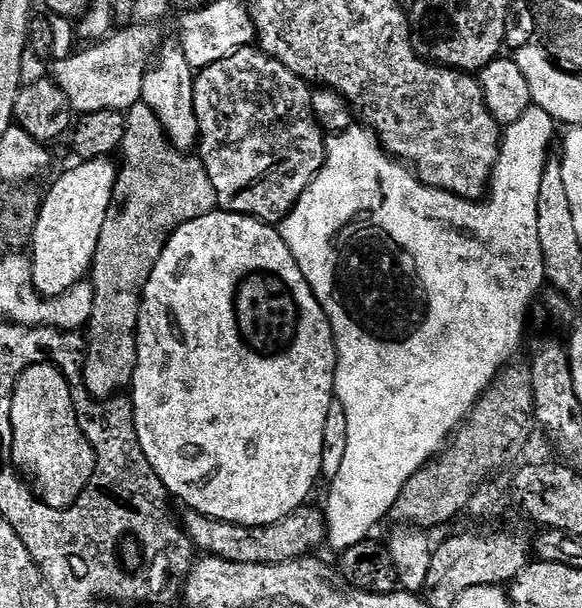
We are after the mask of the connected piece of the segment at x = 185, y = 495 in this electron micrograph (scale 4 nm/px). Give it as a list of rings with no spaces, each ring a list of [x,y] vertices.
[[[215,211],[204,215],[200,219],[192,219],[192,223],[184,223],[168,239],[160,259],[156,259],[156,267],[152,267],[152,275],[142,292],[142,310],[138,320],[138,358],[134,364],[134,380],[132,382],[132,404],[134,407],[134,426],[136,435],[140,439],[140,447],[148,459],[148,463],[156,471],[156,475],[164,483],[167,494],[171,498],[179,497],[186,504],[187,510],[203,513],[204,516],[212,518],[214,521],[227,521],[233,525],[247,525],[256,527],[257,525],[271,525],[277,521],[283,521],[288,515],[292,515],[298,509],[307,504],[310,492],[314,489],[314,484],[322,477],[322,456],[324,455],[324,422],[328,420],[328,407],[336,403],[334,391],[334,373],[338,370],[338,348],[334,342],[334,332],[330,326],[326,312],[320,307],[312,287],[304,279],[292,251],[284,243],[281,232],[273,225],[267,225],[265,221],[257,221],[255,217],[245,217],[239,213],[224,213]]]

